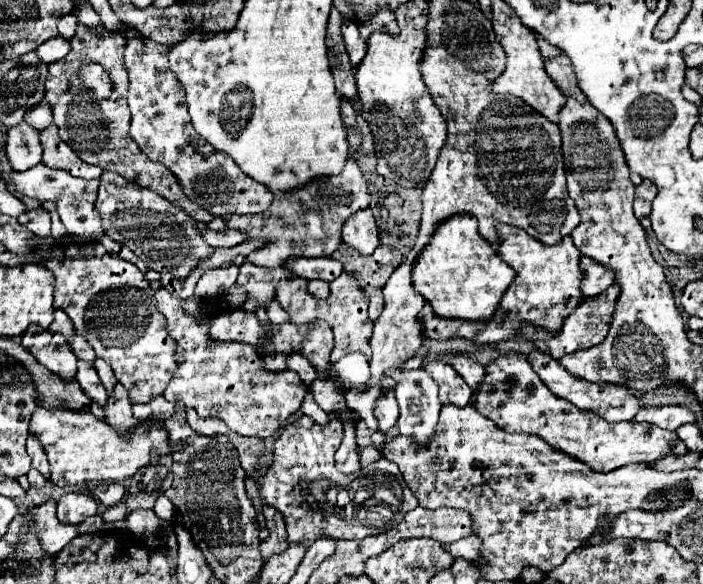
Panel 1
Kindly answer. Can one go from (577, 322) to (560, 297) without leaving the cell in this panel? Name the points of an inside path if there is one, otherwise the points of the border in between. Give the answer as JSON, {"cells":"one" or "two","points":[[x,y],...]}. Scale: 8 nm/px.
{"cells":"two","points":[[553,336],[558,336],[561,333],[564,321],[578,308],[579,304],[582,304],[582,301],[585,300],[585,298]]}

